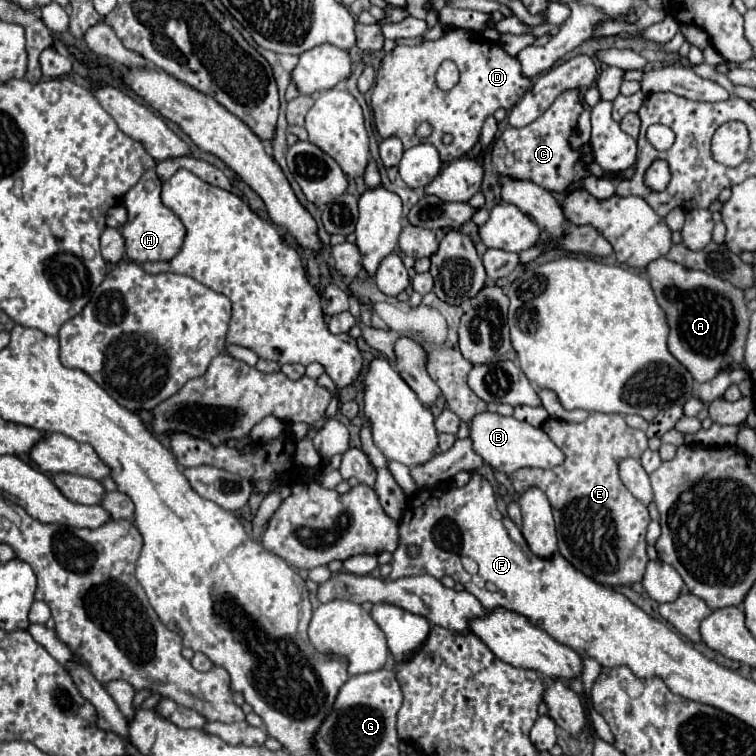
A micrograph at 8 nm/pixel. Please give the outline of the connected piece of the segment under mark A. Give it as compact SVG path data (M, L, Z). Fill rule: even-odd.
M664 257L652 261L646 267L646 275L670 325L668 349L698 383L710 381L720 369L742 367L750 321L742 289L734 287L730 281L688 269Z

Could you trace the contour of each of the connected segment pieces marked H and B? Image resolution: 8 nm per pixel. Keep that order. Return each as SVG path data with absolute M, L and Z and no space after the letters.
M148 169L124 197L128 221L122 227L122 237L126 243L126 255L136 263L172 259L180 251L182 241L186 237L182 221L162 203L160 195L162 195L162 181L158 179L156 169Z
M478 413L470 425L470 439L476 453L494 469L502 473L512 473L522 467L540 467L550 469L564 461L564 453L550 441L550 437L528 423L522 423L514 417L502 417L498 413Z

